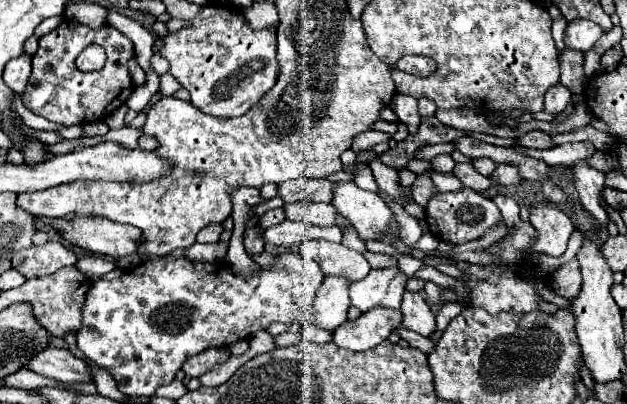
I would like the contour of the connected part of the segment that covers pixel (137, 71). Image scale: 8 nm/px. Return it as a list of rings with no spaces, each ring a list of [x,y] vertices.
[[[136,58],[130,60],[130,74],[132,74],[132,80],[134,80],[136,86],[144,86],[144,84],[146,84],[146,74],[144,74],[144,70],[138,66]]]

